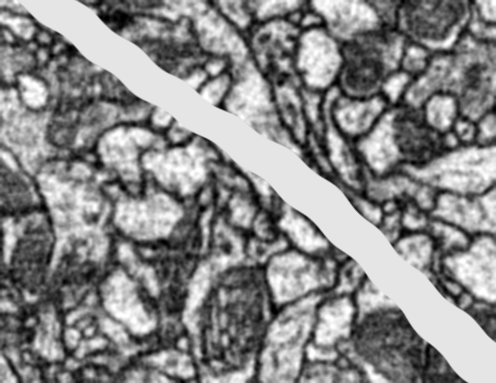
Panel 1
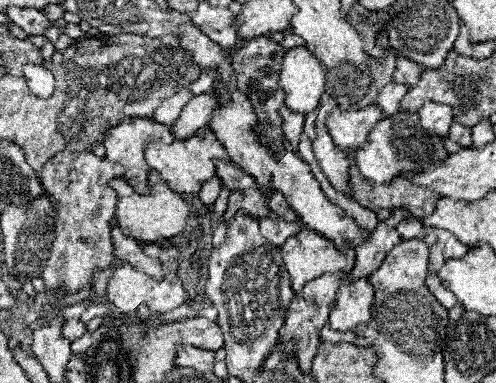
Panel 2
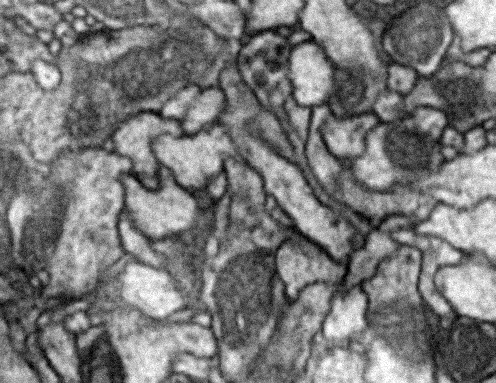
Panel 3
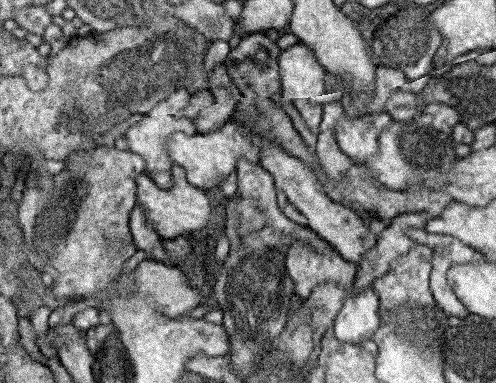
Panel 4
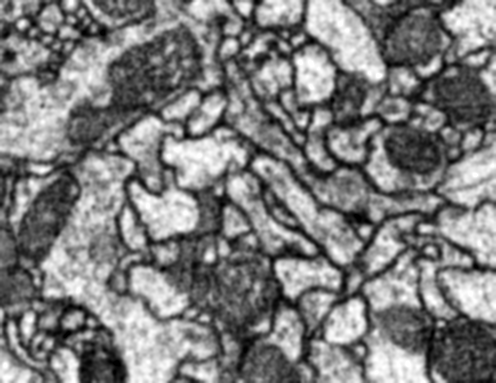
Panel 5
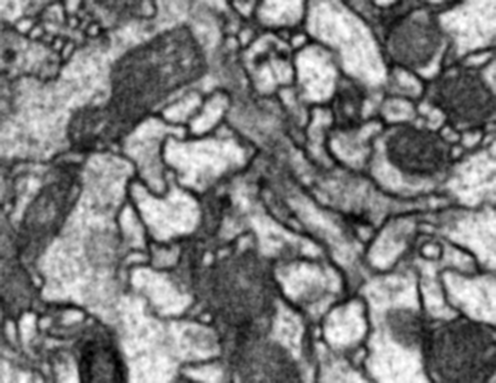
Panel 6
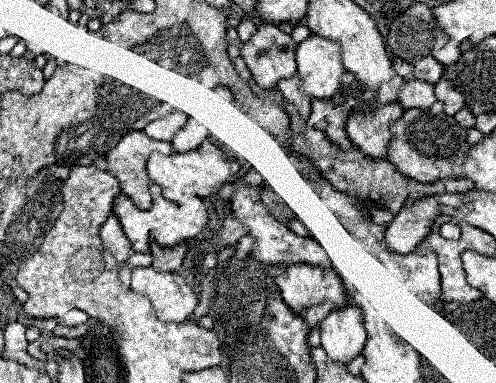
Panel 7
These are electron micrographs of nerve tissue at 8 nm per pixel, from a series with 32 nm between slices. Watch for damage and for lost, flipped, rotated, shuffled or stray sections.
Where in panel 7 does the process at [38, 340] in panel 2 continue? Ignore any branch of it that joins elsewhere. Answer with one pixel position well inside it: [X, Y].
[72, 379]

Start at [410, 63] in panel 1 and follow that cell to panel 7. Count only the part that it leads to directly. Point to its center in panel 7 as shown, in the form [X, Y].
[426, 68]

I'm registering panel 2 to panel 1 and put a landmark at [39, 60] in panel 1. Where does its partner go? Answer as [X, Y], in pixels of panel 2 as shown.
[45, 52]

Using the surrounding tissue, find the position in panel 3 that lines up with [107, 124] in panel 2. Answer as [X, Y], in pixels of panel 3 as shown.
[113, 118]

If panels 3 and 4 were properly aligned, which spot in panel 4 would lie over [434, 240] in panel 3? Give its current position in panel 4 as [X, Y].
[445, 238]

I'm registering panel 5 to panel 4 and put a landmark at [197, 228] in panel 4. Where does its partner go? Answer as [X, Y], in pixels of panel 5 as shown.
[186, 230]

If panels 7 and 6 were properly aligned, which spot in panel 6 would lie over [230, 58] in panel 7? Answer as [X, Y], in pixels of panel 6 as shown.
[230, 63]

